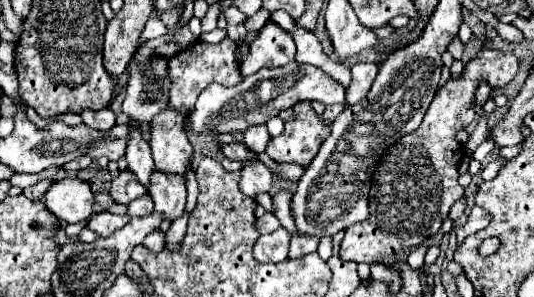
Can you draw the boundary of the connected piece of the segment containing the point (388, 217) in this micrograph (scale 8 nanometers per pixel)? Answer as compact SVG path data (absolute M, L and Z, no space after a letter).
M490 47L482 49L476 59L472 59L466 67L460 79L448 79L442 89L438 89L434 101L430 103L430 109L422 121L422 125L416 129L416 133L410 133L398 141L390 151L382 155L382 159L376 165L376 171L372 175L372 187L370 187L370 217L358 225L350 225L346 229L346 235L340 243L340 257L344 261L356 261L356 263L376 263L382 261L388 255L396 255L400 249L416 249L424 239L436 235L444 223L444 219L450 213L450 207L464 195L464 189L458 183L458 163L464 155L464 147L456 141L456 133L460 129L466 129L474 121L474 93L478 89L480 79L486 79L490 87L502 87L518 73L518 61L512 53L500 53Z

